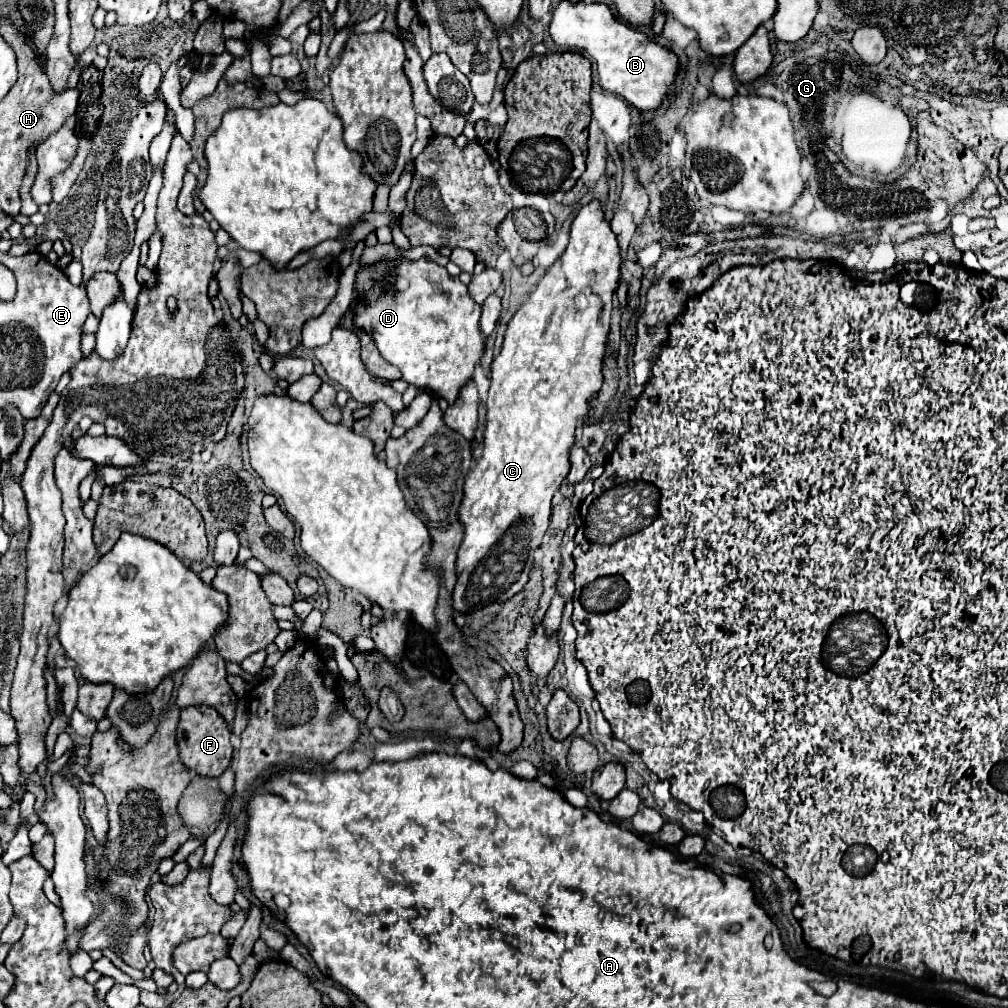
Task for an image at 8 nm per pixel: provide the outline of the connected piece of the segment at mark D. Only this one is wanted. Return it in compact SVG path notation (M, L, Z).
M400 257L392 263L382 259L372 265L362 265L356 273L354 289L354 301L350 305L354 311L354 327L374 339L382 357L402 371L404 381L420 391L438 393L452 405L460 395L460 387L472 379L474 365L484 353L484 341L478 327L480 305L472 301L466 285L458 277L450 277L446 267L440 267L426 257L416 261Z

